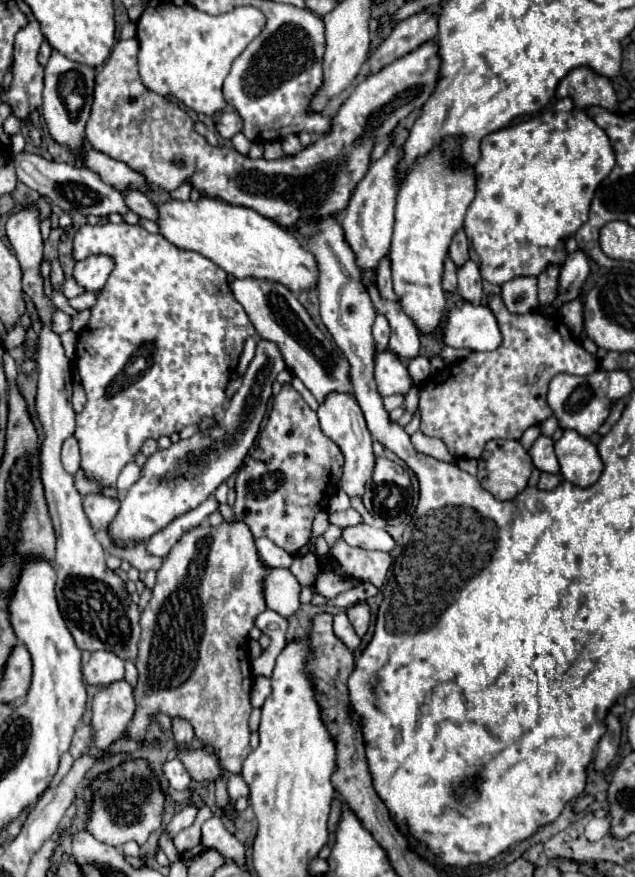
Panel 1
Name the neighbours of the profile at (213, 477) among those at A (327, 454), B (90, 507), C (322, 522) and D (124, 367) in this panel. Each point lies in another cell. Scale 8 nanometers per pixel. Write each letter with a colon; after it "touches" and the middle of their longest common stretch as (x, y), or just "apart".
A: touches (249, 451)
B: touches (115, 515)
C: apart
D: touches (223, 413)

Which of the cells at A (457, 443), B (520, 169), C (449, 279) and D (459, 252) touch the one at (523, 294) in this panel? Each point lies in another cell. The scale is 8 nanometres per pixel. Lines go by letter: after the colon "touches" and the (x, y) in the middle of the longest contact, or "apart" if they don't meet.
A: touches (514, 312)
B: touches (518, 276)
C: apart
D: apart

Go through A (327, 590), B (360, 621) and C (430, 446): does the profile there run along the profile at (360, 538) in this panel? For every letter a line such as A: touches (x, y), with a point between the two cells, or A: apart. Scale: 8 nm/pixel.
A: apart
B: apart
C: apart

